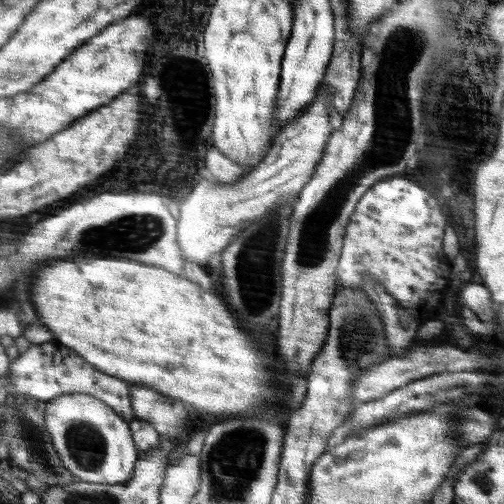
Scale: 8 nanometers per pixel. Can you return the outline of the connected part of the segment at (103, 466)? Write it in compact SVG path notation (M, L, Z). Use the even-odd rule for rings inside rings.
M68 393L44 402L46 428L52 444L68 468L80 481L91 483L126 483L136 470L140 453L134 444L129 422L114 414L105 401L84 393Z

